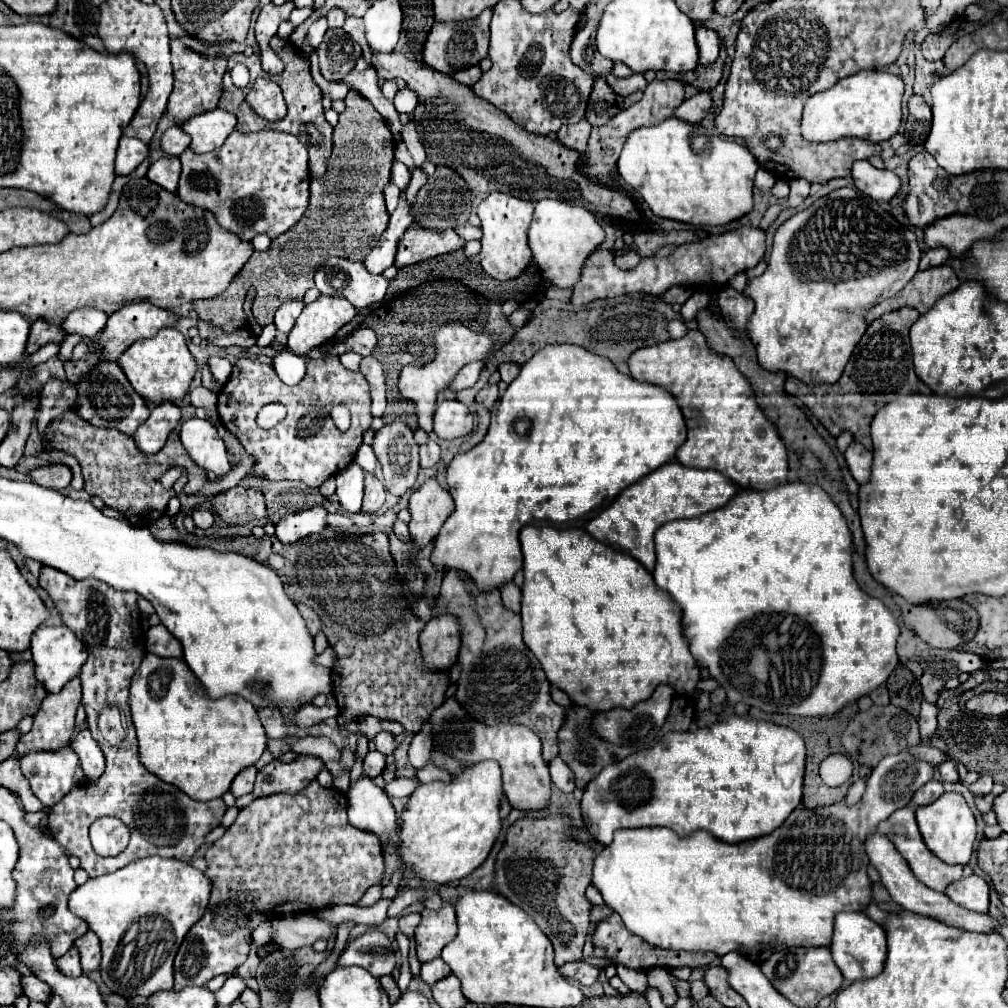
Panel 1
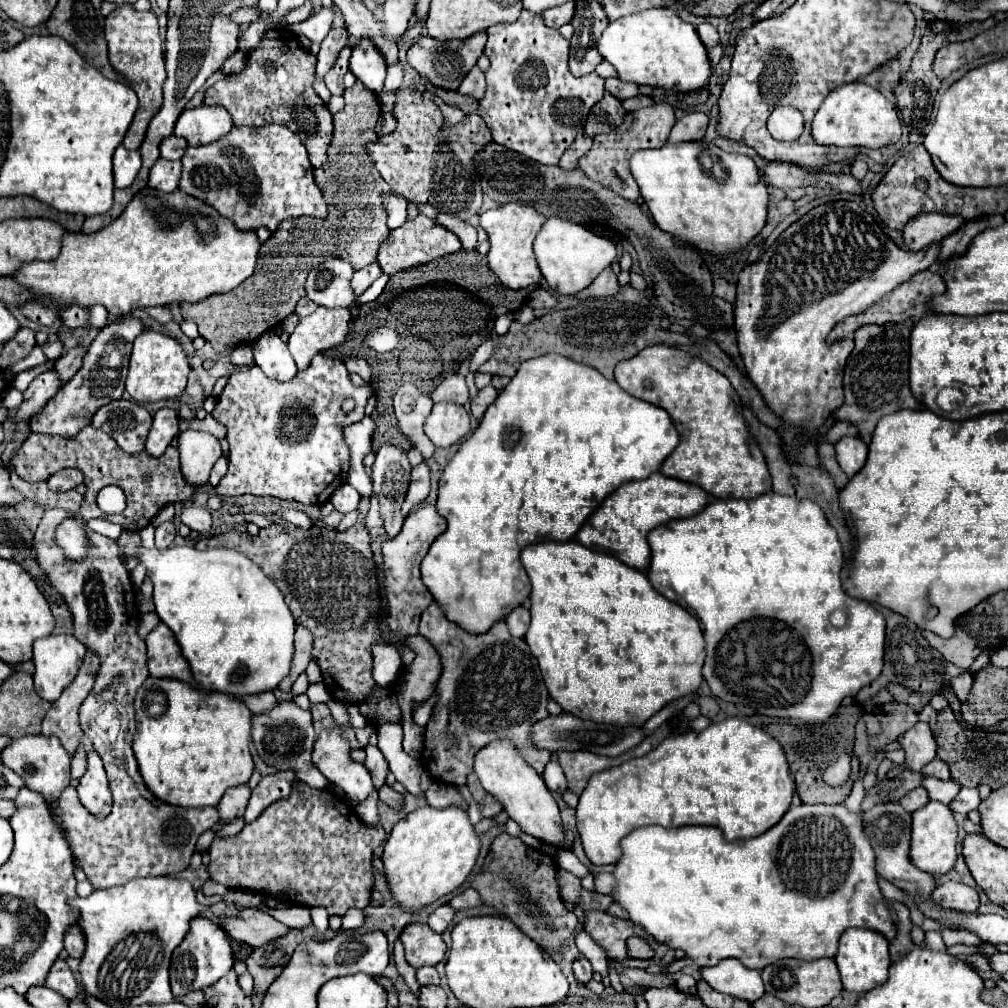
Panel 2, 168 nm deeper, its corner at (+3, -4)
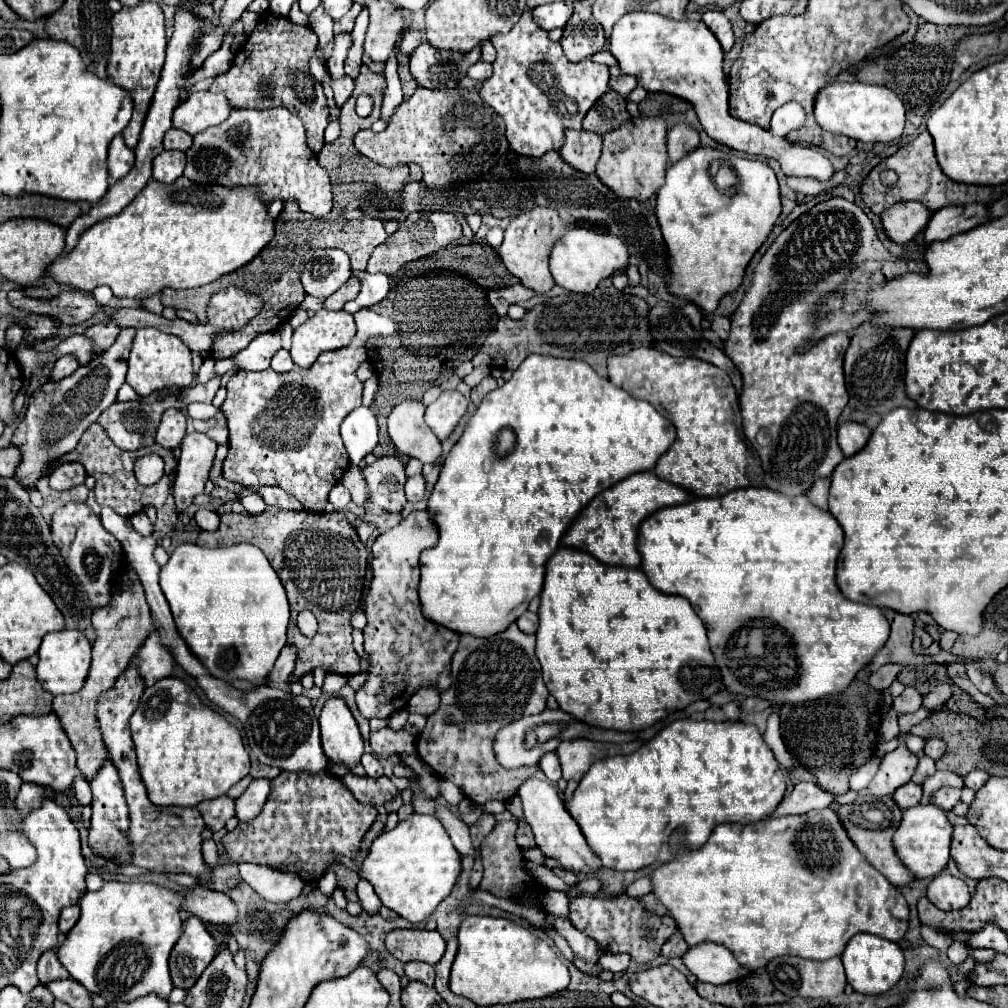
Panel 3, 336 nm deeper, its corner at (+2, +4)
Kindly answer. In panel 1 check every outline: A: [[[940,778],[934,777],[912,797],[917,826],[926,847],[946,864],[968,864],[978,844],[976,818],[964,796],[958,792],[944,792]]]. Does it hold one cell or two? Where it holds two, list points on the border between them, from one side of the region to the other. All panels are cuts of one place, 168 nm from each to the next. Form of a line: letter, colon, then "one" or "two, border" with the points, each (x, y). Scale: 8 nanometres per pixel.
A: two, border (944, 793), (930, 803), (914, 808)

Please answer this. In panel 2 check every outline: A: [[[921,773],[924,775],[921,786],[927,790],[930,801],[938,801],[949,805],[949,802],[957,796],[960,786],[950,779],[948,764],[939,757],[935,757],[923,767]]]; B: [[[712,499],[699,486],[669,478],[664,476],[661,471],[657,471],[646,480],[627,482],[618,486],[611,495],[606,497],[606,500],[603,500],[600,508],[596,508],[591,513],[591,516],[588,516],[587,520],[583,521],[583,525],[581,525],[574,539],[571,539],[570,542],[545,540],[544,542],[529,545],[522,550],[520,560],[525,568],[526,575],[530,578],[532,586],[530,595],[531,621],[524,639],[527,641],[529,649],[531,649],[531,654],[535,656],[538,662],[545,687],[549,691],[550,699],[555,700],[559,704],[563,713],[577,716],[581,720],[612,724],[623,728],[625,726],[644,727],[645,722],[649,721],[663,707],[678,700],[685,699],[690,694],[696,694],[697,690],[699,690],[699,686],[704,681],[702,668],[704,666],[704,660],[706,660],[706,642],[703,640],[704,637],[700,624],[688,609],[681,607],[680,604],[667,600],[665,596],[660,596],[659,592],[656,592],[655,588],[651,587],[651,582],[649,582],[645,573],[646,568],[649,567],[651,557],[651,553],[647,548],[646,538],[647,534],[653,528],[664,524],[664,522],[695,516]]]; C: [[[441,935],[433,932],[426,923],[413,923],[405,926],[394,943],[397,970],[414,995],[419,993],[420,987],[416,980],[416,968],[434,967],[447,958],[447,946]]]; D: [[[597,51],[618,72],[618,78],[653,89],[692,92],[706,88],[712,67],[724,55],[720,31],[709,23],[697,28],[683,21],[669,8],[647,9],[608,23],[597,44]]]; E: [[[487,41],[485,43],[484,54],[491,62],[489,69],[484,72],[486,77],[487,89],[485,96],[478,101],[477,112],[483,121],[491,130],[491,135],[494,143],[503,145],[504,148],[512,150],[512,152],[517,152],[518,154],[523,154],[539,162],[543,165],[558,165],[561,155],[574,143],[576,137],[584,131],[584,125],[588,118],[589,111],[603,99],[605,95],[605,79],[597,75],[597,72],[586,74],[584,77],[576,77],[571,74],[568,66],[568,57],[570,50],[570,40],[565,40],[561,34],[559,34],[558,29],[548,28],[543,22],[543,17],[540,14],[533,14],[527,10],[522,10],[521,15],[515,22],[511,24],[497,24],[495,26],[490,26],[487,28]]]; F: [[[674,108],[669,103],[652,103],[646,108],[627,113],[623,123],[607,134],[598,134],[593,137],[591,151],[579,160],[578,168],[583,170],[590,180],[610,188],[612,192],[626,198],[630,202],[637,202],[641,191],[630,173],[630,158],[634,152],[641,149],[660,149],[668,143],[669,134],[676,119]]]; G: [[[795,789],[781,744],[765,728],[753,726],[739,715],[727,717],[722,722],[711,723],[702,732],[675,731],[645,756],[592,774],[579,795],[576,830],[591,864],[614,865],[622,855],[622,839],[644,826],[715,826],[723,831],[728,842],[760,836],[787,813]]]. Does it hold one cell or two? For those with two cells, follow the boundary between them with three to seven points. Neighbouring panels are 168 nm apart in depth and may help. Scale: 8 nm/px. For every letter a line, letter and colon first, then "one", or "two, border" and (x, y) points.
A: two, border (924, 775), (937, 778), (949, 779)
B: two, border (573, 540), (591, 550), (598, 549), (607, 552), (628, 566), (644, 572)
C: two, border (398, 938), (402, 944), (406, 961), (415, 969)
D: two, border (696, 28), (696, 32), (706, 49), (708, 60), (712, 66)
E: one
F: one
G: one

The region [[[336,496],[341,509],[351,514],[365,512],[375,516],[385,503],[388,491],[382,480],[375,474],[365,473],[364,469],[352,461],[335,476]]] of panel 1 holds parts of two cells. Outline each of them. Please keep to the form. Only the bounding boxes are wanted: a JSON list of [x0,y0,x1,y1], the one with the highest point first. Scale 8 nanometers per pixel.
[[335,461,365,514],[361,473,388,516]]

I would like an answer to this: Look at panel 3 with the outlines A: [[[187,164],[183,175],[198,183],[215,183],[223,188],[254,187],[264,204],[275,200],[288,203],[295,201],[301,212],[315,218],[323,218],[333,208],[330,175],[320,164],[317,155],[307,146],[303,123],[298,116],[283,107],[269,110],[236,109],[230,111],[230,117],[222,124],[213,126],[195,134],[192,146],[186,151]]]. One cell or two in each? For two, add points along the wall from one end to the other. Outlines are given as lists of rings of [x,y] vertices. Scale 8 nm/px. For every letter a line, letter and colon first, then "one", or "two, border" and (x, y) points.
A: one

